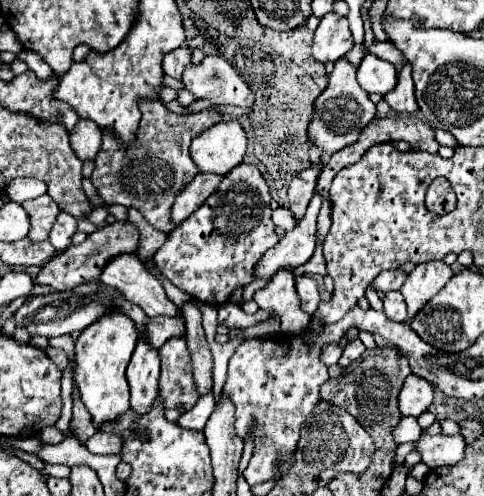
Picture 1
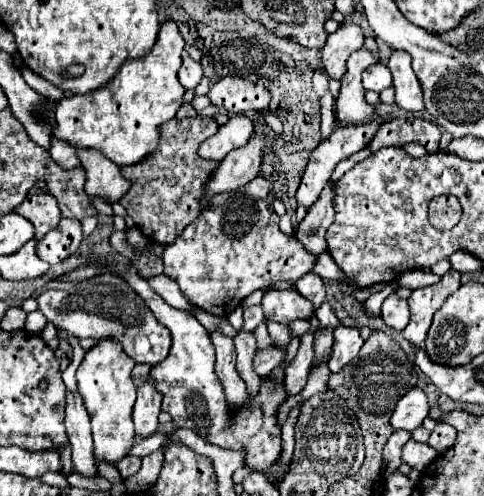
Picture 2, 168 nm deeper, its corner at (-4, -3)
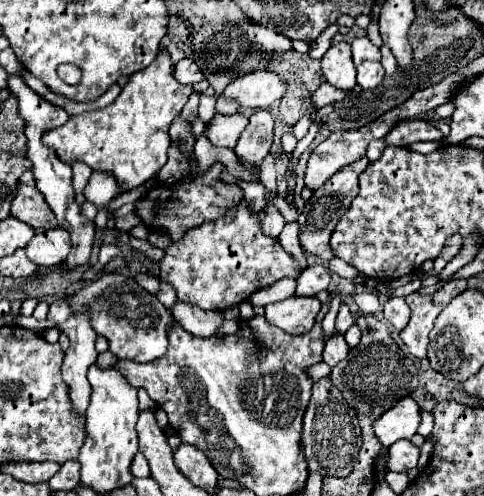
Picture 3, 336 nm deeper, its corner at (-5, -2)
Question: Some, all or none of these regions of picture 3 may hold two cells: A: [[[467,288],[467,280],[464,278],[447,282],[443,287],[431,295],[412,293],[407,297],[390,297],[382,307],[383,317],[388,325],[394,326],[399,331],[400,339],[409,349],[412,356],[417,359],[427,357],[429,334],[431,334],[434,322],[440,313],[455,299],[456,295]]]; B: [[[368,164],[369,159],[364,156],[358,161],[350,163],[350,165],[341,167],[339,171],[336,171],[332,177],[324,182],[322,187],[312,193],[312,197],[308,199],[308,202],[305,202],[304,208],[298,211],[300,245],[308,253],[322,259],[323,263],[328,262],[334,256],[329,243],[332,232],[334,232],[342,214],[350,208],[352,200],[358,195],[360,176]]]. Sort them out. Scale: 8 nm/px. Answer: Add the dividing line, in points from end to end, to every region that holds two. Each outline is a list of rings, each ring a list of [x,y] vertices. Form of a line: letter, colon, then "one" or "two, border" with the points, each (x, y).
A: two, border (405, 298), (405, 302), (410, 309), (410, 316), (399, 332)
B: one

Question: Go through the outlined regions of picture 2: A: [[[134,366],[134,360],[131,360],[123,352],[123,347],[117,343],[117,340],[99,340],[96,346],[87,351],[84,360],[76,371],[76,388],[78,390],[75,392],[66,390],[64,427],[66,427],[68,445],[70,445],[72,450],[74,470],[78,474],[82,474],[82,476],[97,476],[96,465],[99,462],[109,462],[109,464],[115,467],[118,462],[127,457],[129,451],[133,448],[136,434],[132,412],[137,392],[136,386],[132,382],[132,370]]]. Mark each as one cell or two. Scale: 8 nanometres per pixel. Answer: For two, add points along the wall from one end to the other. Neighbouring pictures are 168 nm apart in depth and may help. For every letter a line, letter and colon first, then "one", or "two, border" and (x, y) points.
A: two, border (77, 390), (87, 412), (91, 428), (93, 458), (96, 464)

